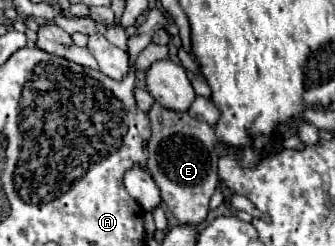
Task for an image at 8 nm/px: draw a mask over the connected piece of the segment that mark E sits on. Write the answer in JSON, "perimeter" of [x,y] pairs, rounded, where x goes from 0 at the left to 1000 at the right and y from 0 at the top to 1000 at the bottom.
{"perimeter":[[[460,423],[460,439],[448,447],[448,504],[454,561],[442,585],[442,691],[454,699],[454,724],[484,780],[484,821],[537,911],[597,919],[621,878],[621,821],[651,748],[639,520],[573,480],[567,463],[490,447],[478,423]]]}

